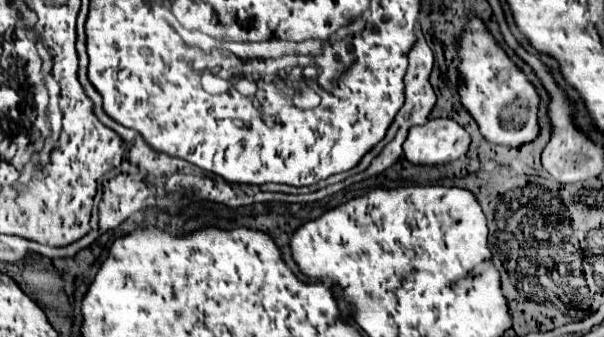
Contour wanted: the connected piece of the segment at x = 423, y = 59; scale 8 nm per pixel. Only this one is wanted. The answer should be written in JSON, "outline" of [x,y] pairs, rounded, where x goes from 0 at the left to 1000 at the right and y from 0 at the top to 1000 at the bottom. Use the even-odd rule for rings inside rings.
{"outline":[[[687,80],[687,104],[690,104],[690,128],[680,139],[677,151],[677,199],[671,211],[671,306],[664,318],[664,329],[657,335],[657,365],[661,365],[661,389],[654,401],[654,412],[647,418],[647,430],[654,430],[654,442],[647,442],[647,454],[667,454],[664,430],[674,407],[677,377],[684,371],[700,371],[707,365],[707,341],[714,335],[724,288],[720,270],[710,246],[710,217],[717,199],[717,157],[707,139],[697,86]]]}

